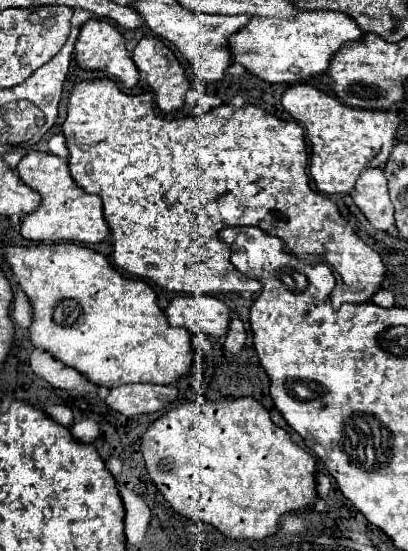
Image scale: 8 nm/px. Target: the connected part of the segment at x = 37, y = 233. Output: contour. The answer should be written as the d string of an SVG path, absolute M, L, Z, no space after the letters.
M32 151L16 167L20 179L42 195L42 205L22 219L22 237L36 243L100 243L110 237L110 227L102 213L102 199L80 189L68 171L68 161L50 153Z

